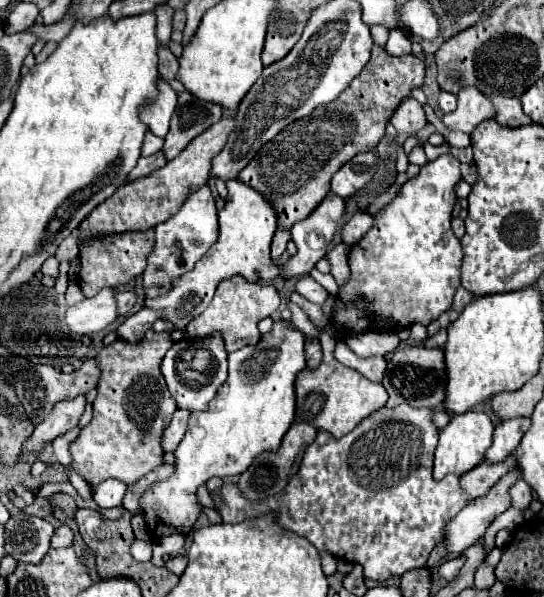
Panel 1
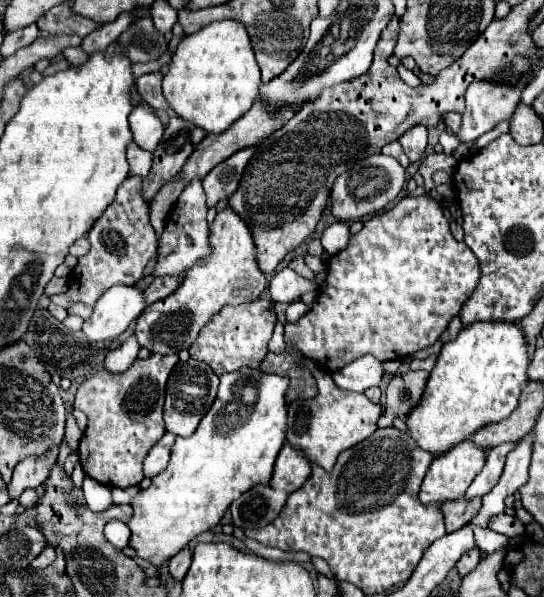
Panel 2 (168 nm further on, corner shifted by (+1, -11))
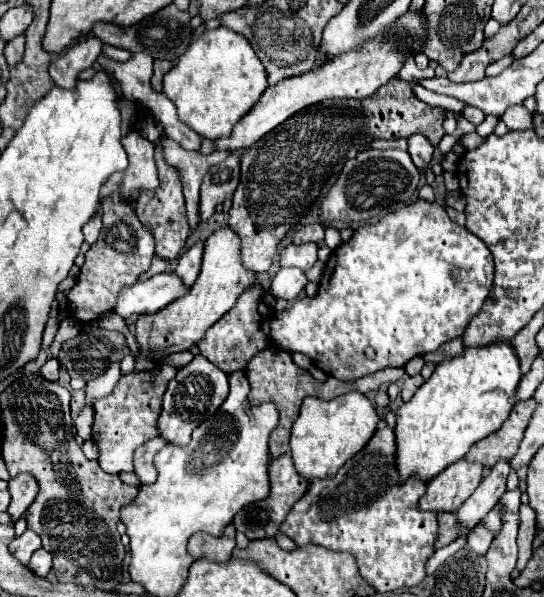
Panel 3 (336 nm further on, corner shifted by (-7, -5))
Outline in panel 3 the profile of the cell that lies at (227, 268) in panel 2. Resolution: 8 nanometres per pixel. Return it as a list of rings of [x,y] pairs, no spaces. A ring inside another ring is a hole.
[[[222,227],[220,231],[212,233],[206,241],[204,249],[204,261],[202,271],[194,285],[190,287],[190,293],[174,303],[170,303],[166,309],[150,315],[142,315],[136,321],[136,341],[140,355],[136,355],[134,371],[150,371],[160,367],[158,359],[162,353],[178,353],[188,351],[192,345],[196,345],[226,311],[230,311],[238,299],[238,295],[248,287],[256,283],[256,275],[248,271],[240,261],[240,243],[238,235]]]

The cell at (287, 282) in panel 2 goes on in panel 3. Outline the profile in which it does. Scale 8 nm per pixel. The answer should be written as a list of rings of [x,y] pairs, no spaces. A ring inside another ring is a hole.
[[[280,269],[278,275],[274,277],[272,285],[270,285],[270,293],[274,297],[280,297],[280,299],[286,299],[286,301],[292,301],[292,299],[298,299],[298,295],[304,291],[308,279],[304,275],[304,271],[300,269]]]

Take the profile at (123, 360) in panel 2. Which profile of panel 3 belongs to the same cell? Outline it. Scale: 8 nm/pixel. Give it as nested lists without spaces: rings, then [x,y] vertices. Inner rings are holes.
[[[112,365],[104,375],[100,375],[94,381],[88,381],[86,383],[86,405],[92,407],[94,401],[98,401],[100,397],[106,397],[106,393],[114,389],[118,379],[120,379],[120,365]]]

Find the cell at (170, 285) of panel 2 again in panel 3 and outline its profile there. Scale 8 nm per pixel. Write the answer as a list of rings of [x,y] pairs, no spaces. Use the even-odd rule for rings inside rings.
[[[198,241],[180,255],[174,273],[180,275],[186,285],[192,285],[192,281],[198,277],[200,263],[202,263],[202,253],[204,253],[204,243]]]

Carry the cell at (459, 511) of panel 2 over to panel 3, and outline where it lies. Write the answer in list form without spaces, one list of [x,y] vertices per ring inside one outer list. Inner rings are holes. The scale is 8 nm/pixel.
[[[438,513],[438,537],[436,537],[436,549],[446,547],[454,541],[454,537],[458,535],[458,523],[456,523],[456,515],[452,513]]]

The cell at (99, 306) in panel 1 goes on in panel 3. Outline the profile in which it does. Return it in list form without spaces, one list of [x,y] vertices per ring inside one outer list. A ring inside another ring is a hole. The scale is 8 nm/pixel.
[[[160,273],[146,281],[138,281],[132,287],[122,289],[114,311],[122,319],[128,319],[134,313],[156,313],[158,309],[164,309],[166,305],[184,297],[186,293],[188,287],[176,273]]]

